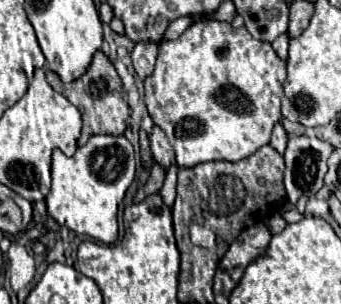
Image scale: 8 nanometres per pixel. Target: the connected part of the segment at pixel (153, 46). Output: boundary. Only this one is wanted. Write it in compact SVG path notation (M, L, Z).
M159 40L159 42L137 42L135 44L135 48L131 52L131 60L133 60L133 68L135 68L135 72L137 72L139 78L145 78L145 76L149 76L149 72L153 72L155 60L157 60L157 50L159 50L161 42L163 40Z

